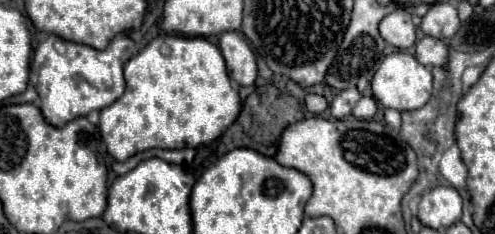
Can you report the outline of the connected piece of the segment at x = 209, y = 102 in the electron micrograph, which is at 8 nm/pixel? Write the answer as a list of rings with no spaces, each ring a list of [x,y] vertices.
[[[174,34],[157,36],[127,62],[125,80],[125,94],[99,112],[101,138],[107,146],[107,152],[119,162],[125,162],[129,156],[149,148],[203,147],[219,138],[235,122],[241,110],[241,98],[231,86],[221,50],[207,38],[187,38]]]

